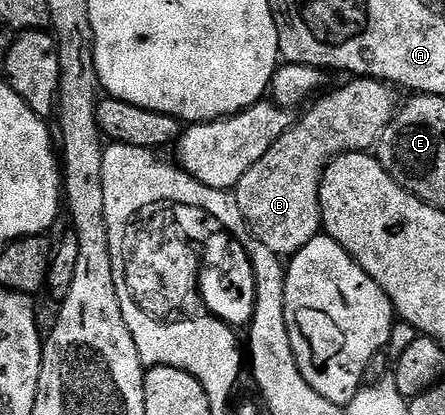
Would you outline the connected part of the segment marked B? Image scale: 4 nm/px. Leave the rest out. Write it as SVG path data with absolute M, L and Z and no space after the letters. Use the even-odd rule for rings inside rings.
M370 79L348 81L351 82L333 90L328 97L320 96L314 102L316 105L300 121L298 118L281 135L281 139L277 139L277 143L273 143L273 147L269 147L269 151L265 151L265 155L261 155L261 159L257 159L257 163L253 163L253 167L249 167L249 171L245 171L245 175L241 175L241 179L235 184L233 192L241 207L241 215L251 228L251 234L281 259L290 258L301 251L301 247L305 247L309 239L320 236L323 216L319 210L319 184L327 164L343 153L374 150L379 144L383 128L397 112L397 100L391 94L393 89L390 84Z

